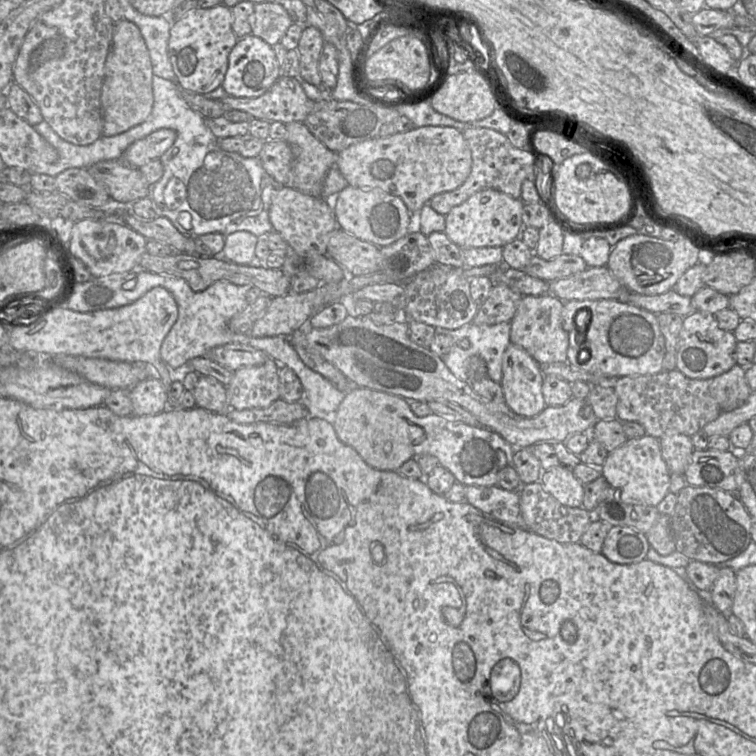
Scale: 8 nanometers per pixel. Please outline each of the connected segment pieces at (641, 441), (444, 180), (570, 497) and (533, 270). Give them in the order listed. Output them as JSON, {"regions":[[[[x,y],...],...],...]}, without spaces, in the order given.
{"regions":[[[[647,434],[641,438],[629,438],[609,452],[601,473],[626,503],[657,506],[670,492],[671,471],[662,456],[660,441]]],[[[449,126],[415,127],[408,132],[374,137],[338,152],[336,166],[348,185],[380,188],[400,197],[412,214],[442,192],[462,185],[471,172],[471,150],[461,131]]],[[[554,466],[543,471],[539,482],[543,489],[568,507],[582,507],[584,484],[576,478],[573,469]]],[[[562,253],[554,259],[544,260],[533,254],[523,270],[532,277],[552,282],[582,272],[587,267],[586,262],[580,255]]]]}

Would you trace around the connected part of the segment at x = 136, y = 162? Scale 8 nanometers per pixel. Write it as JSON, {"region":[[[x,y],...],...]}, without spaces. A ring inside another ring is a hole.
{"region":[[[159,129],[143,139],[131,144],[122,156],[129,166],[140,168],[154,159],[158,159],[175,142],[177,133],[173,129]]]}

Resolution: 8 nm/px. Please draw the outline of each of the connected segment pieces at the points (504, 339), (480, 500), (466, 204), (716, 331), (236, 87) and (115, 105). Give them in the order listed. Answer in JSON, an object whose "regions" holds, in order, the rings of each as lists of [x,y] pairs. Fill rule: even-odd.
{"regions":[[[[473,322],[468,323],[458,329],[446,329],[435,327],[436,334],[444,334],[452,338],[453,344],[450,351],[442,357],[446,367],[459,380],[468,383],[468,363],[472,356],[480,356],[487,365],[488,376],[495,382],[501,384],[503,377],[502,359],[507,347],[511,344],[510,322],[501,322],[494,325],[478,325]]],[[[466,485],[465,491],[465,501],[486,515],[510,526],[526,528],[517,490],[506,490],[497,485]]],[[[483,189],[453,207],[445,219],[444,233],[460,248],[504,247],[520,237],[524,202],[495,189]]],[[[693,311],[683,318],[677,342],[676,369],[691,379],[718,376],[737,364],[735,360],[737,342],[733,332],[725,331],[718,326],[714,315]]],[[[252,34],[238,39],[228,59],[228,69],[222,87],[234,97],[259,97],[263,95],[281,76],[273,47]]],[[[122,18],[114,24],[113,38],[104,66],[101,90],[103,136],[115,136],[143,123],[154,104],[152,63],[136,24]]]]}

